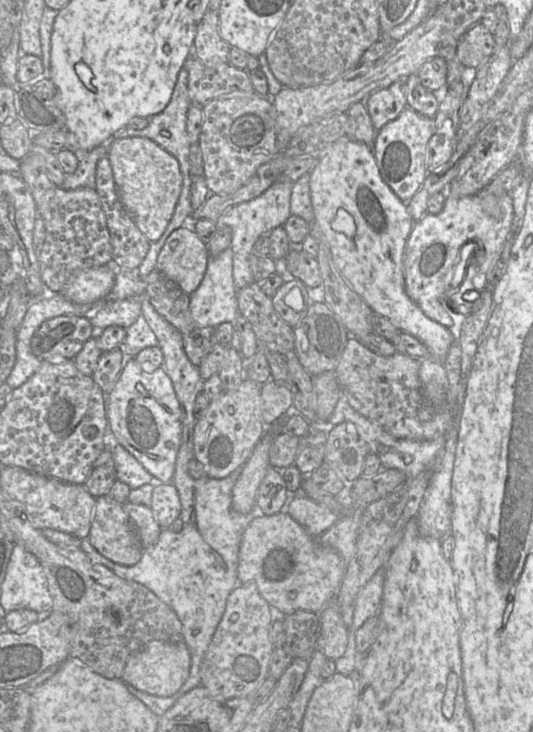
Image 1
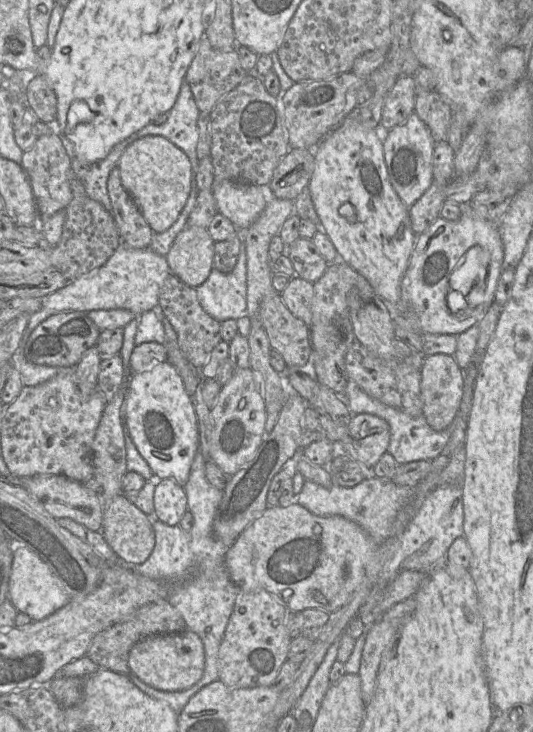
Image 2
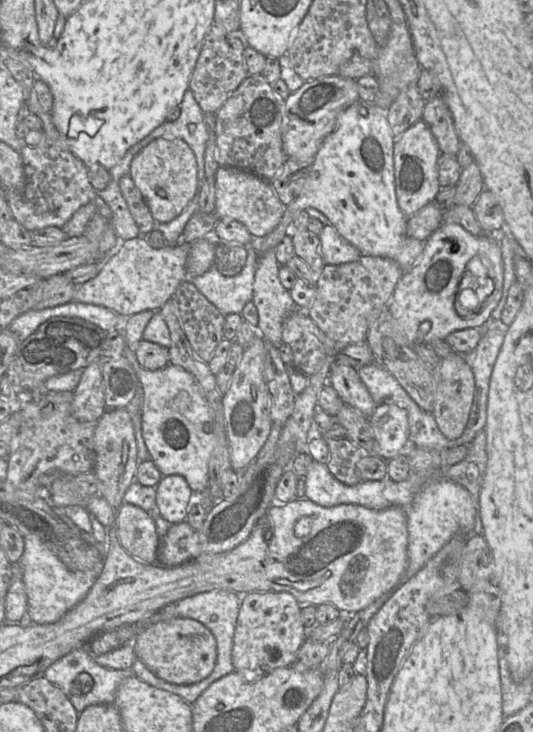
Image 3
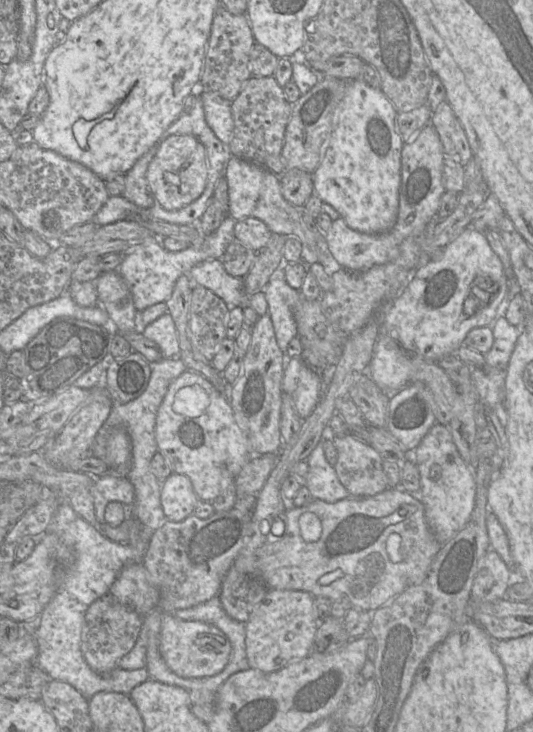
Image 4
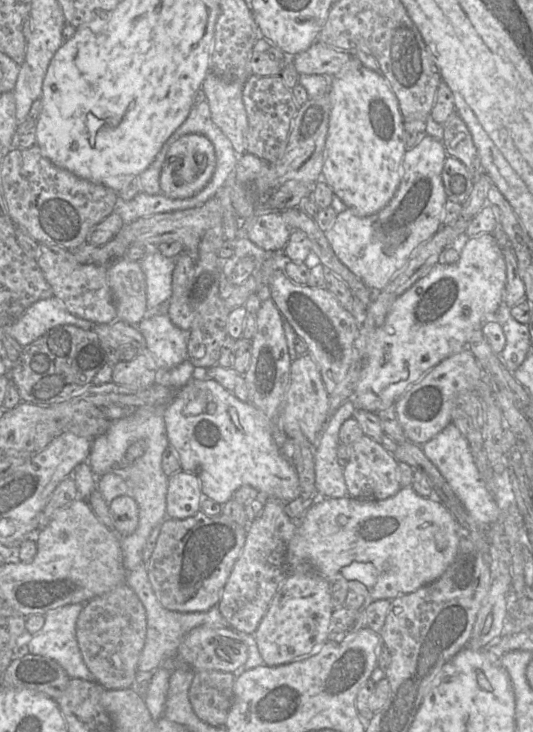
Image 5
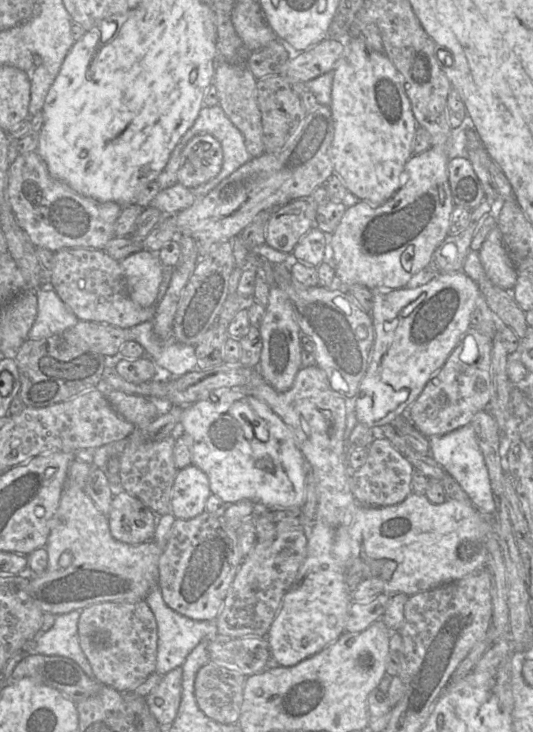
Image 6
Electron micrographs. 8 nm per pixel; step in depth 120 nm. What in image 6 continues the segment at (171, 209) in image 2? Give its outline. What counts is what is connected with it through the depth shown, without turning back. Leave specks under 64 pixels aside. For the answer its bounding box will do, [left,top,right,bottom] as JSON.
[177,134,222,188]

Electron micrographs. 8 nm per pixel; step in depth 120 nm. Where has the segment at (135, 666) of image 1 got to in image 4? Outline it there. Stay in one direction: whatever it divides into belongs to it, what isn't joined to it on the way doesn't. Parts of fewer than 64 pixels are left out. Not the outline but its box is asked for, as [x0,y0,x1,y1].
[159,612,232,678]

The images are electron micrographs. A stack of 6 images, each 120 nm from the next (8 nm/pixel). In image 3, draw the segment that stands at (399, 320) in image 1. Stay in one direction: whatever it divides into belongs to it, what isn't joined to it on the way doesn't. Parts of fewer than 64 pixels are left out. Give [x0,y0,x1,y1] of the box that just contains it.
[251,99,424,270]

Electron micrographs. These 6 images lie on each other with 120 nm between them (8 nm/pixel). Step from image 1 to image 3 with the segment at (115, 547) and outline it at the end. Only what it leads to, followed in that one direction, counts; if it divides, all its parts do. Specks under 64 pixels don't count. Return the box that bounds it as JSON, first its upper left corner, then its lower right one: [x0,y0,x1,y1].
[116,503,159,563]

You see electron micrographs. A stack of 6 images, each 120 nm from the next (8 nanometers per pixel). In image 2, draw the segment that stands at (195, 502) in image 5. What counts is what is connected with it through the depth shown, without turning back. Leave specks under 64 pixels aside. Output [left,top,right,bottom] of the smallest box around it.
[154,479,187,526]

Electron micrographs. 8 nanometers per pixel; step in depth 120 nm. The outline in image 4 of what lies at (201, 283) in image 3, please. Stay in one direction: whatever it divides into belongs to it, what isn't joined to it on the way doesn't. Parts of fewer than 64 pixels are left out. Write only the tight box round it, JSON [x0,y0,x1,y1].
[189,259,249,310]

